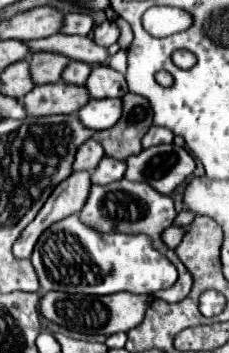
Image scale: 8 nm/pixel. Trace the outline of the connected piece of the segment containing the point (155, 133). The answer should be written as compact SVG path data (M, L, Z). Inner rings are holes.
M150 127L150 131L142 139L142 147L152 147L152 145L162 145L162 143L172 143L174 133L166 127Z

